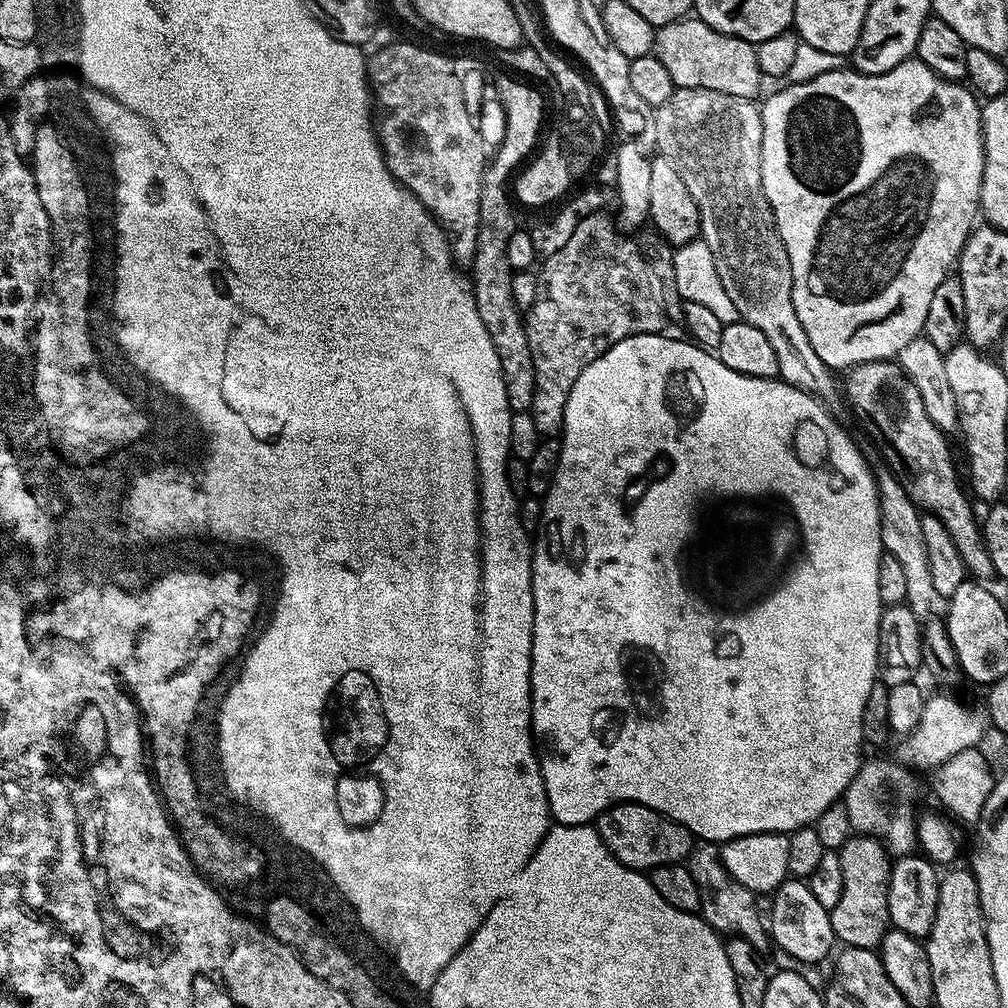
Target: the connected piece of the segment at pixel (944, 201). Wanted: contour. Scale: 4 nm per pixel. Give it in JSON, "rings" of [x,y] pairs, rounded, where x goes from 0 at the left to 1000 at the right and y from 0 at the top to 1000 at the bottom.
{"rings":[[[908,58],[896,60],[879,73],[857,75],[848,69],[827,70],[796,80],[795,83],[783,82],[781,86],[768,92],[754,107],[756,185],[784,256],[786,295],[788,308],[792,308],[792,319],[796,319],[796,327],[800,327],[800,335],[804,335],[804,343],[808,343],[808,351],[815,355],[818,366],[840,367],[848,361],[885,357],[892,354],[894,347],[916,330],[919,308],[923,308],[923,296],[927,296],[927,288],[931,288],[931,284],[935,284],[935,280],[945,269],[969,221],[976,172],[973,100],[963,86],[935,77],[923,69],[923,65]]]}

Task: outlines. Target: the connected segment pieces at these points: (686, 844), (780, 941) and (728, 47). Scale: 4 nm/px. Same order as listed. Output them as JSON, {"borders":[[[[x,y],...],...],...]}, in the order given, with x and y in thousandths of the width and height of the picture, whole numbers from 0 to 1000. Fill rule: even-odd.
{"borders":[[[[633,797],[611,798],[597,804],[589,814],[592,827],[611,853],[631,864],[678,856],[688,846],[689,830],[683,820]]],[[[783,871],[765,886],[766,906],[761,906],[760,920],[764,933],[782,948],[795,952],[798,956],[810,956],[817,952],[826,943],[825,911],[822,902],[812,896],[812,891],[797,872]],[[825,940],[825,941],[824,941]]],[[[684,18],[665,22],[665,26],[657,26],[651,29],[651,47],[649,55],[661,65],[662,72],[668,78],[671,87],[699,87],[700,89],[712,89],[716,93],[728,93],[741,99],[750,97],[754,91],[754,71],[750,49],[740,43],[736,38],[728,38],[700,26],[693,18]]]]}

